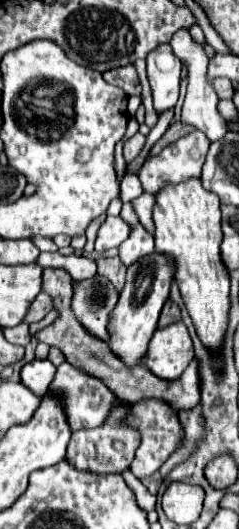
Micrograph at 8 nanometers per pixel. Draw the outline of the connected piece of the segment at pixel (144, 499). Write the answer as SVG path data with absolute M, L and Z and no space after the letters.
M125 469L125 471L121 471L121 477L125 479L125 483L133 489L133 493L135 493L135 497L137 497L137 503L145 509L145 511L151 511L151 509L155 509L155 501L157 501L157 497L155 495L151 495L145 487L143 487L143 483L129 471L129 469Z

